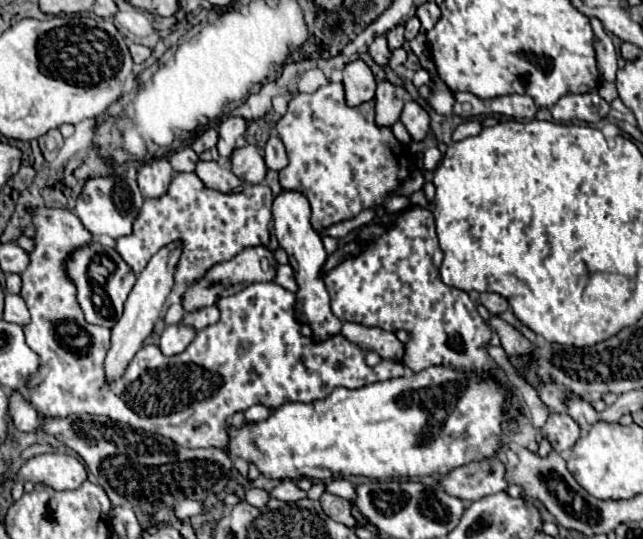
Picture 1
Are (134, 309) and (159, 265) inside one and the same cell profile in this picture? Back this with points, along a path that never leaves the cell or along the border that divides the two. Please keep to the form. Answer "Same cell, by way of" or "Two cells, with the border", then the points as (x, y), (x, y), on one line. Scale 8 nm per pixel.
Same cell, by way of (148, 289)

